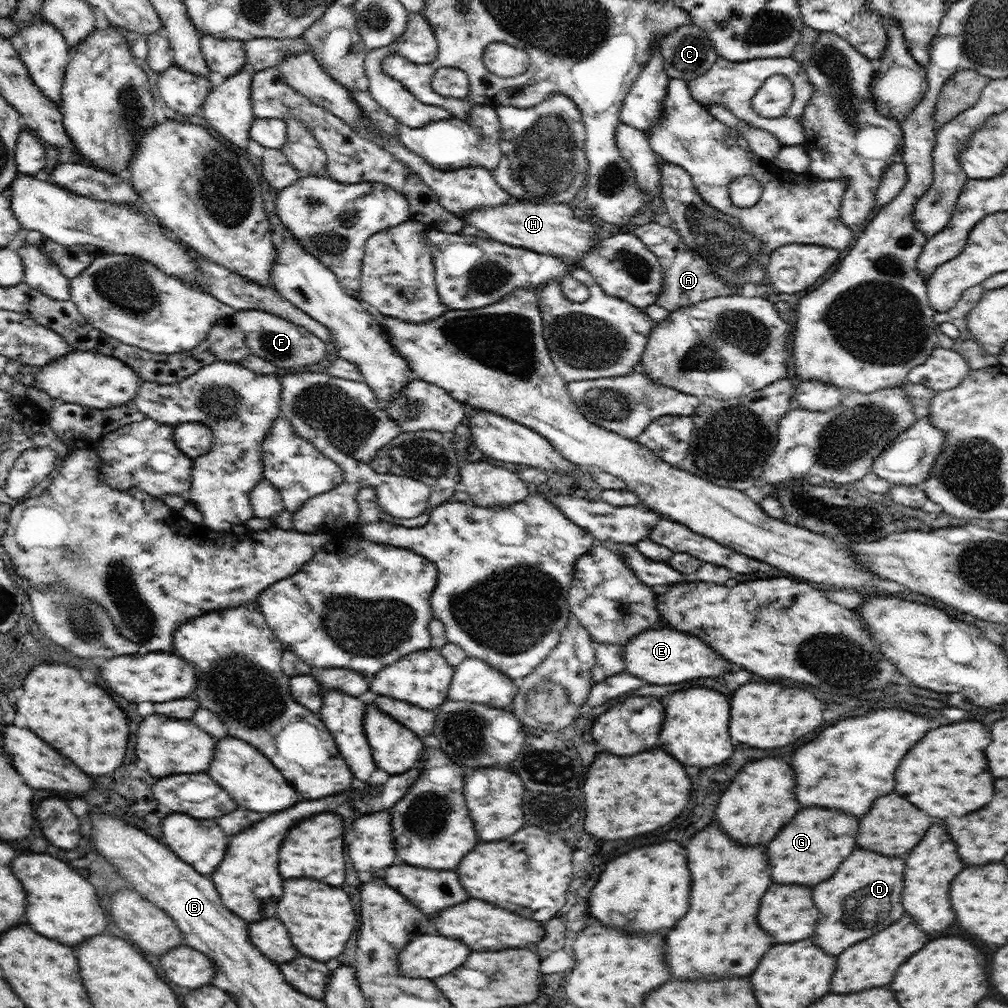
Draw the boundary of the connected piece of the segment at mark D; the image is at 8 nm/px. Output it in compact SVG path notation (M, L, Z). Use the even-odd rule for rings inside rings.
M854 850L846 862L834 872L832 878L814 888L814 902L820 910L820 920L812 936L814 944L826 952L838 956L848 946L866 940L868 936L881 932L904 914L902 892L904 890L903 857L886 858L870 850ZM852 898L852 900L850 900Z

